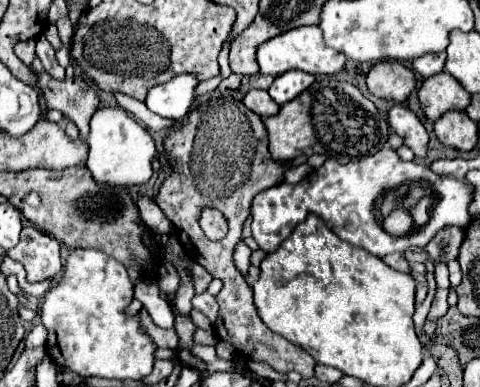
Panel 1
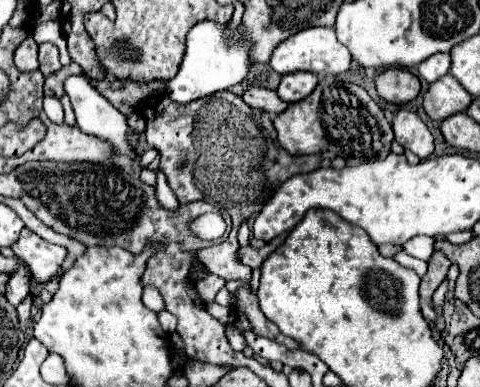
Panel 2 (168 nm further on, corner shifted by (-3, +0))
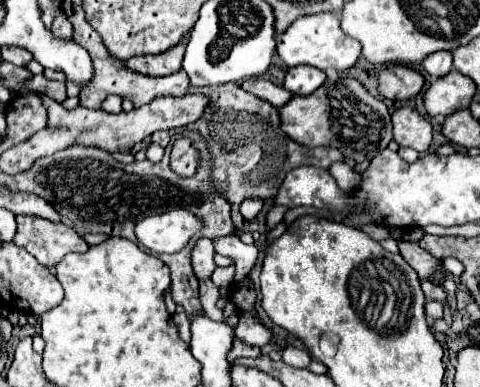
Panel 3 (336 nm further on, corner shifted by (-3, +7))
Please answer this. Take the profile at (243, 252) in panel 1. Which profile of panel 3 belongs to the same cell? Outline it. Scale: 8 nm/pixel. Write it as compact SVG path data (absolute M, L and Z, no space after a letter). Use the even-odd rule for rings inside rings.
M244 199L240 205L240 213L244 215L246 221L252 221L256 217L256 213L262 211L262 205L264 205L262 199Z

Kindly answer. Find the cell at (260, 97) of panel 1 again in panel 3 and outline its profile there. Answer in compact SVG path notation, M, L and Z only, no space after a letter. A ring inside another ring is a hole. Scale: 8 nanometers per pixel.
M248 79L242 83L242 89L262 97L264 101L272 103L274 107L282 107L292 97L292 93L288 93L284 87L278 87L266 79Z

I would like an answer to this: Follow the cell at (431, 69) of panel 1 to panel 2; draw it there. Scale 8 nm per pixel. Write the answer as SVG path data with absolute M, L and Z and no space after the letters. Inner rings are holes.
M434 54L424 62L420 62L418 66L418 72L426 82L436 82L444 74L448 74L448 70L450 70L450 54Z

